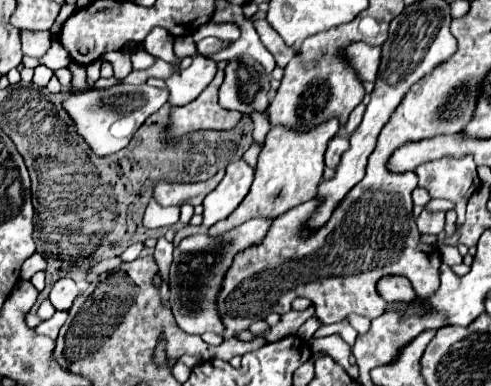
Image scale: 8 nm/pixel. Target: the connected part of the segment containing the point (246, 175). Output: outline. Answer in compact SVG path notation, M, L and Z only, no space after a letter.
M244 159L230 163L226 167L226 177L204 199L202 225L210 229L214 223L226 219L234 211L234 207L238 207L246 197L252 185L252 177L254 171L244 163Z

